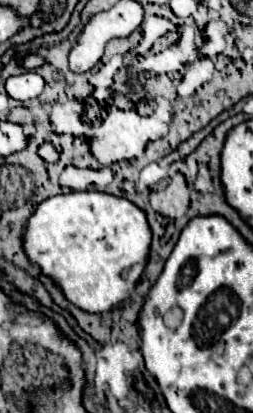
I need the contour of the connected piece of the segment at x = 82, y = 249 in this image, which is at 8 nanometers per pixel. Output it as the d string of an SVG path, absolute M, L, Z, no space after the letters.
M68 192L44 200L24 232L24 250L78 308L106 314L126 302L142 280L152 228L134 202L104 192Z

